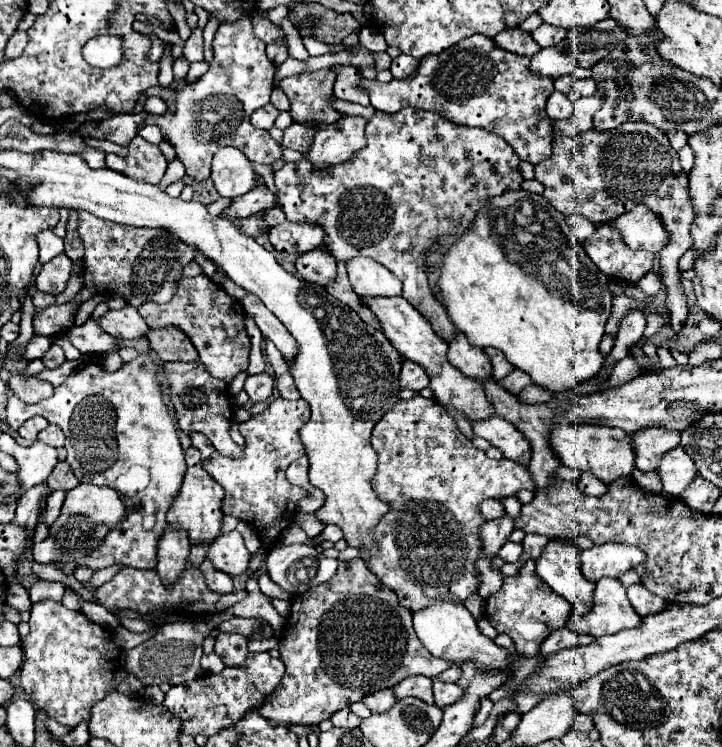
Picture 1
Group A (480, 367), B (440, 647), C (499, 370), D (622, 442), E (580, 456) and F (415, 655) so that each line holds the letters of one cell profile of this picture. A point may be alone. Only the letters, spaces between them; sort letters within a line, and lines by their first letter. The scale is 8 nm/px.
A
B
C
D E
F

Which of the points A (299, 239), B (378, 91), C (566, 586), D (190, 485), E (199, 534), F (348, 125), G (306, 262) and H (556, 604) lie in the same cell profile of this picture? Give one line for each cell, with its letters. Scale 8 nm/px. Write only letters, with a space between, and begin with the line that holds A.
A
B
C
D E
F
G
H

